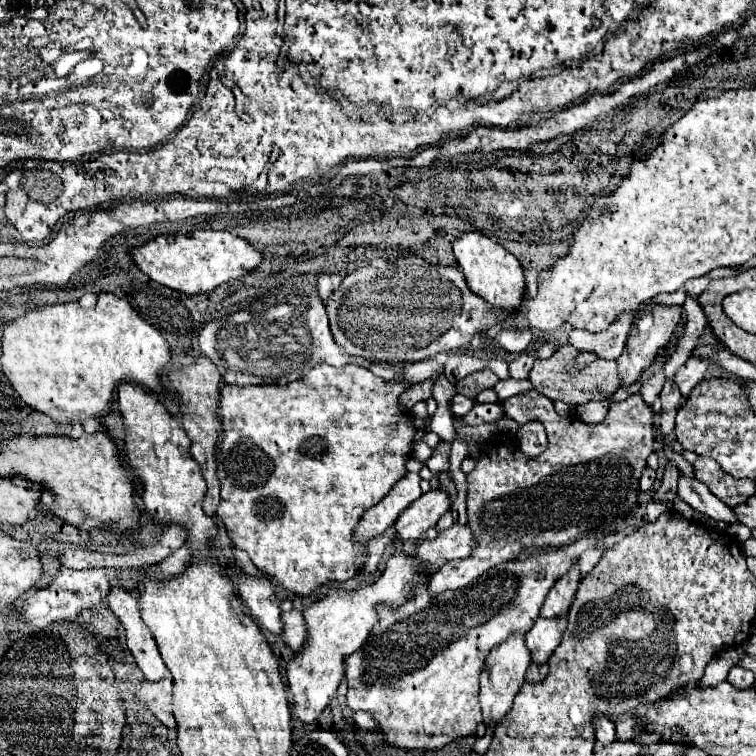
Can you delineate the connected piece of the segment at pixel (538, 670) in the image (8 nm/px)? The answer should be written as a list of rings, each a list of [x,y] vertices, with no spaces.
[[[531,664],[529,670],[527,670],[527,674],[525,674],[525,680],[527,680],[529,684],[539,684],[539,682],[543,682],[543,680],[547,678],[547,674],[549,674],[547,664],[543,664],[543,666]]]

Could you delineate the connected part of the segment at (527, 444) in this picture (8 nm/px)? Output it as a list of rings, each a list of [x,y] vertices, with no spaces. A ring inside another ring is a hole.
[[[529,422],[525,426],[519,426],[519,450],[527,458],[537,458],[547,450],[547,434],[543,424]]]

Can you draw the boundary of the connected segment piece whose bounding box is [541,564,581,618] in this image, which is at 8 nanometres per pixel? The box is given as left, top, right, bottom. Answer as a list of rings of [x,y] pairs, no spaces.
[[[573,564],[569,574],[561,576],[551,592],[545,598],[545,604],[541,608],[541,618],[565,618],[569,612],[569,606],[575,598],[577,586],[579,586],[581,574],[579,574],[579,564]]]

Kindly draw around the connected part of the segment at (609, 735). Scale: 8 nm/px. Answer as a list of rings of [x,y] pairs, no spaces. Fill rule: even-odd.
[[[599,718],[595,722],[595,738],[601,746],[609,746],[611,742],[615,742],[615,724],[607,718]]]

